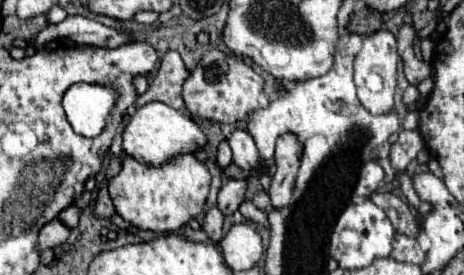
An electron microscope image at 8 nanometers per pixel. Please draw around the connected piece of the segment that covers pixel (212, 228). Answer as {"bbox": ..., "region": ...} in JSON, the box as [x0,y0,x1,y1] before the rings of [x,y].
{"bbox":[204,207,224,241],"region":[[[216,207],[208,209],[206,221],[204,221],[204,231],[212,241],[220,241],[222,239],[222,223],[224,223],[224,215]]]}

